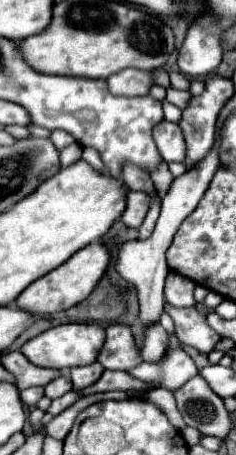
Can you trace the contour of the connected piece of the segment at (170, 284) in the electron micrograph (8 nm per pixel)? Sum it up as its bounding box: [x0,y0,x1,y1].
[165,271,195,307]

